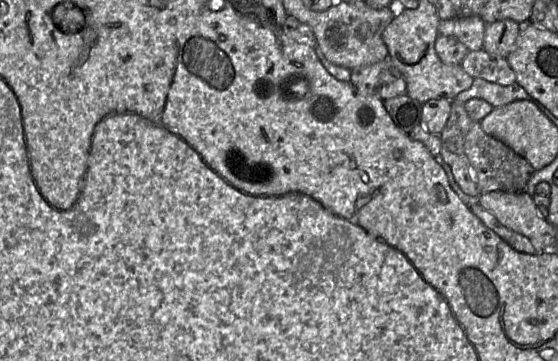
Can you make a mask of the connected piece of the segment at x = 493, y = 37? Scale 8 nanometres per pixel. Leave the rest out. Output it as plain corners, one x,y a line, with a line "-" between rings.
512,20
487,23
482,49
492,56
506,58
515,46
521,26

